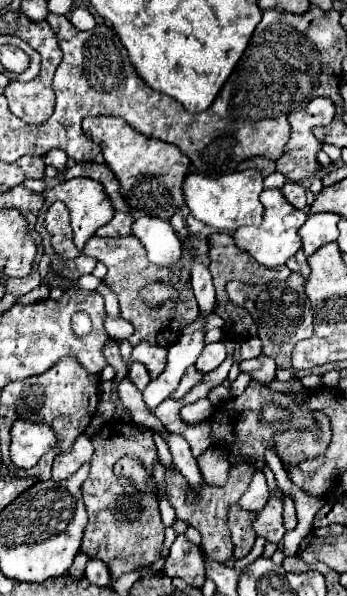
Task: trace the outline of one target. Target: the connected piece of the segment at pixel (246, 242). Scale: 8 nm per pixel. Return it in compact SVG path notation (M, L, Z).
M264 189L260 193L260 201L264 205L262 225L260 227L240 227L234 231L232 237L234 237L238 249L246 251L260 265L264 265L268 269L276 269L280 265L286 265L286 261L290 257L294 257L296 251L302 247L302 241L298 237L298 229L304 225L308 215L304 211L298 211L292 205L288 205L288 201L284 201L284 195L280 193L280 189Z

